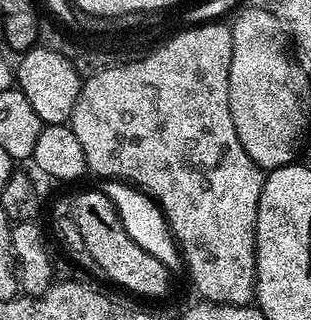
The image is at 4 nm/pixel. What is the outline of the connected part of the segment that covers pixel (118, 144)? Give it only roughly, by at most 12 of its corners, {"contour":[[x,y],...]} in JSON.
{"contour":[[231,27],[81,83],[88,172],[160,205],[201,301],[253,303],[265,173]]}

